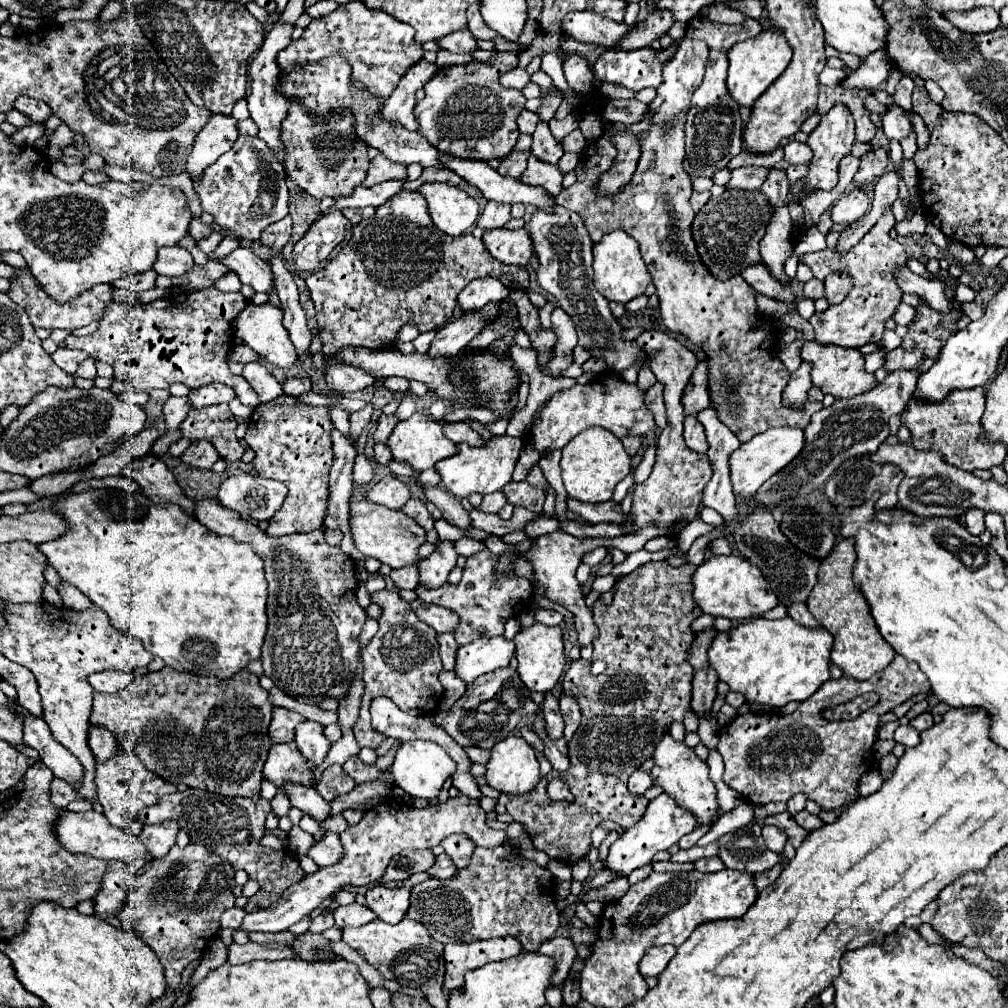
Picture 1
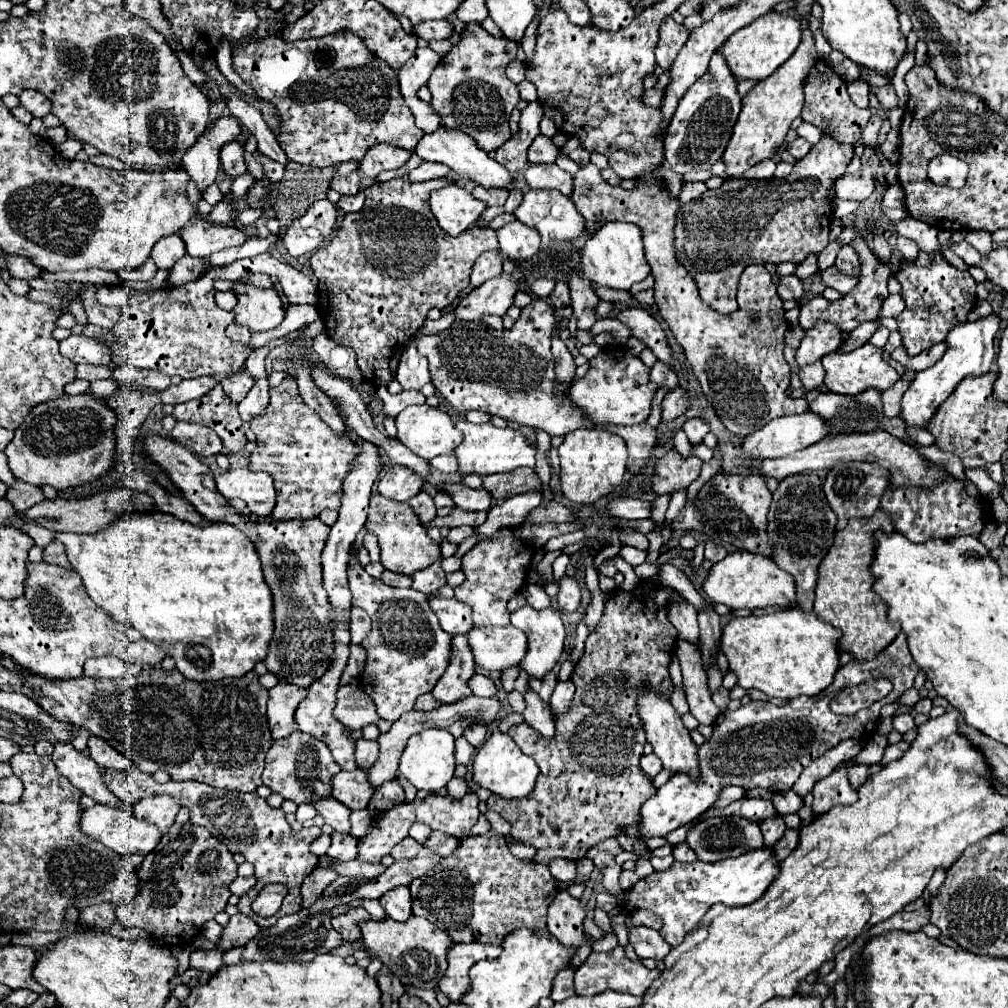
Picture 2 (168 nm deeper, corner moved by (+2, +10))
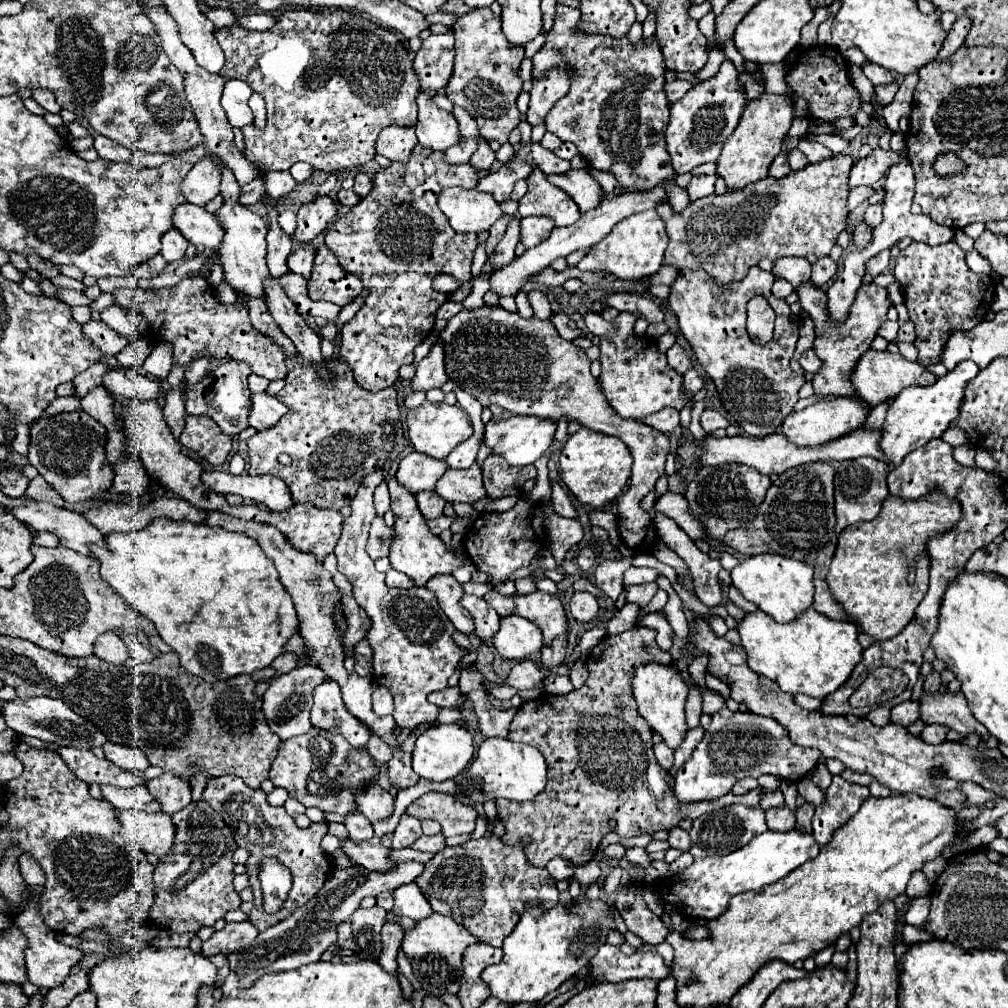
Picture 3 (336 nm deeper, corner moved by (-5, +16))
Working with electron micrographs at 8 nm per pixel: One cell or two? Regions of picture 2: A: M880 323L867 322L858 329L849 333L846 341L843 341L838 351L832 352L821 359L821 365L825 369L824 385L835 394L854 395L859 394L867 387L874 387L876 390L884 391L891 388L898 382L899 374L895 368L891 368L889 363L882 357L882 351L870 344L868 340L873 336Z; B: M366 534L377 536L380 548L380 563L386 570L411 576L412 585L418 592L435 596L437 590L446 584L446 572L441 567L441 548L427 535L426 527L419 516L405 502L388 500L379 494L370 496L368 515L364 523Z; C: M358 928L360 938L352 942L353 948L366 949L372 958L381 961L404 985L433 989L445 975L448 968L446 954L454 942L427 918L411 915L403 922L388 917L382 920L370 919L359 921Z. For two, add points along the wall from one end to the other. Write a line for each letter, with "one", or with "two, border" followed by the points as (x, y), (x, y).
A: two, border (867, 342), (849, 350), (839, 350)
B: two, border (439, 559), (435, 559), (410, 575)
C: one

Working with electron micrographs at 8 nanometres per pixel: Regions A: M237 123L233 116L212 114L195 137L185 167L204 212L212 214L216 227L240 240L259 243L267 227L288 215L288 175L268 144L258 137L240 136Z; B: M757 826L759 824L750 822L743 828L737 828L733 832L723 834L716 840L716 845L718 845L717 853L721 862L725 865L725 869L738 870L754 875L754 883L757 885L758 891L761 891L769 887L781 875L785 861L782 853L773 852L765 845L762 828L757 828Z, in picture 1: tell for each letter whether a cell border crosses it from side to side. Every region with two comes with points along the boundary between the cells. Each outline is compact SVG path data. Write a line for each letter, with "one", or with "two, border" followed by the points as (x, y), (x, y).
A: two, border (239, 135), (232, 146), (214, 161), (202, 173), (201, 178), (194, 183)
B: two, border (783, 860), (779, 860), (765, 871), (754, 875)

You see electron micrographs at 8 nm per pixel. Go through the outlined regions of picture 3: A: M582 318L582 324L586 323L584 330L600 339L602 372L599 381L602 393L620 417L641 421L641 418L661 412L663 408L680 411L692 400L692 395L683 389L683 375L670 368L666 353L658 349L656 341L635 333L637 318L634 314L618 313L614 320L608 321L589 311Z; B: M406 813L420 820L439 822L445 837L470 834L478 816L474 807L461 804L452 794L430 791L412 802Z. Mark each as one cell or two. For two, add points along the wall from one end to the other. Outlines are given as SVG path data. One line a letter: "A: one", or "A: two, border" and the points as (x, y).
A: one
B: one

